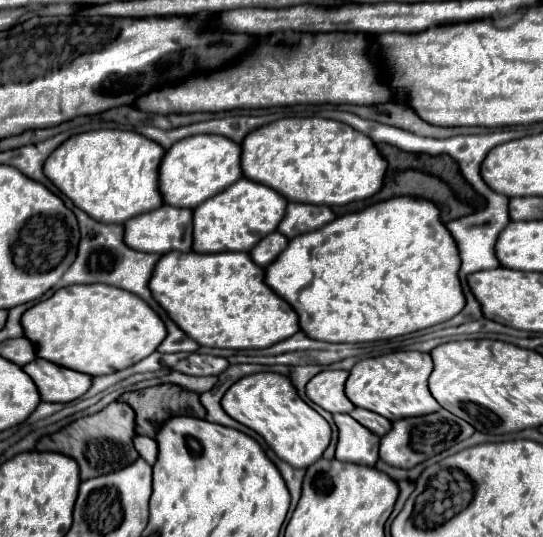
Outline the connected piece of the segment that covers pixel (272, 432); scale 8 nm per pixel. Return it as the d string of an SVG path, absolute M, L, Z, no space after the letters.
M258 372L240 378L222 398L224 412L246 428L258 432L278 458L294 468L308 468L320 460L330 444L330 424L310 408L292 386L290 378L274 372Z

